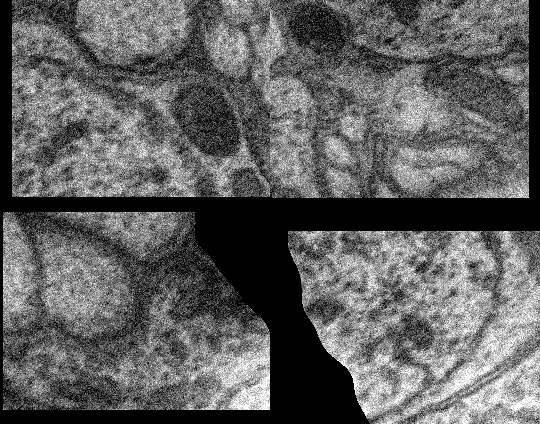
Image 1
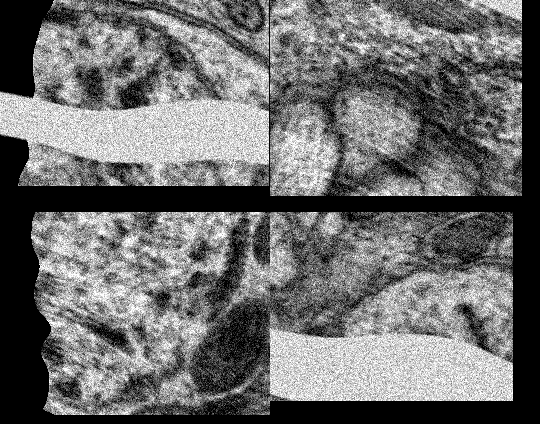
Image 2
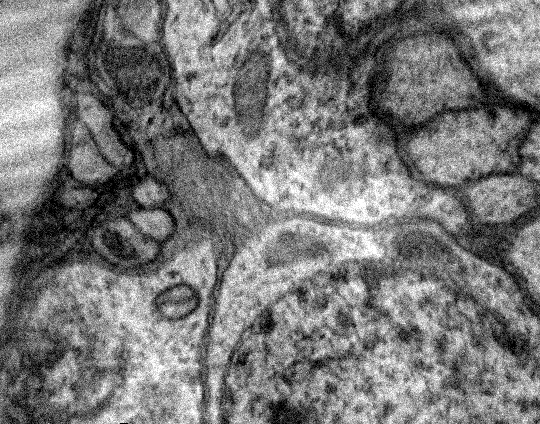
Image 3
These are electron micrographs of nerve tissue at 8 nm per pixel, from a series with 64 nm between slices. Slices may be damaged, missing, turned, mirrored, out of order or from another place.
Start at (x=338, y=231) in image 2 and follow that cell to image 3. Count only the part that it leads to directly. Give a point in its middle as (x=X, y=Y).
(x=150, y=194)

